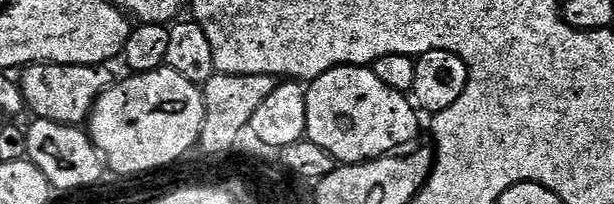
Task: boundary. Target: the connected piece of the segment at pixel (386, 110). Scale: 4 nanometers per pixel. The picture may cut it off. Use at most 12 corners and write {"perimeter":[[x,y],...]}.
{"perimeter":[[369,67],[308,84],[307,139],[341,165],[408,148],[410,96]]}

